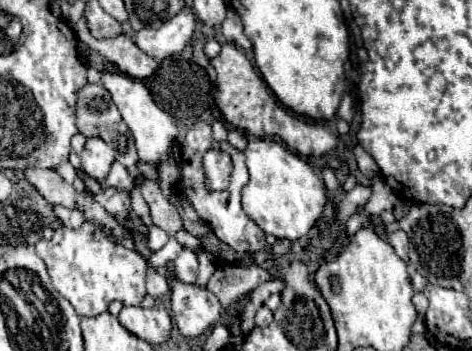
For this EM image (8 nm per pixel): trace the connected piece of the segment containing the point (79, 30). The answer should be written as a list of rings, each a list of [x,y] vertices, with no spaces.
[[[81,17],[75,25],[75,35],[81,43],[89,45],[97,53],[105,57],[105,61],[117,65],[117,69],[133,79],[147,79],[155,73],[157,61],[143,53],[127,35],[117,35],[115,39],[93,39],[89,35],[89,27],[85,27],[85,17]]]

